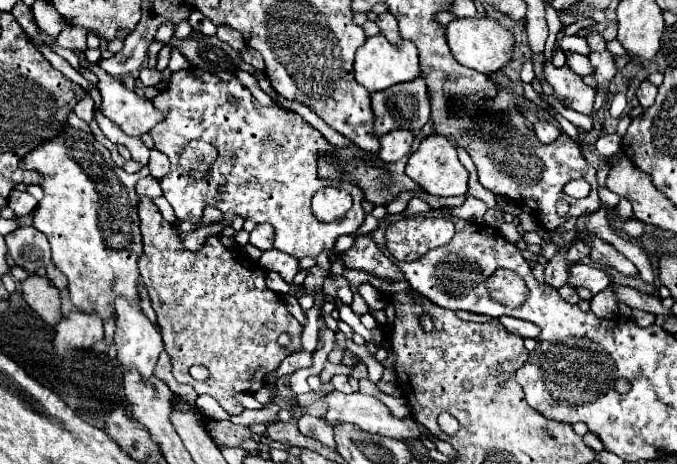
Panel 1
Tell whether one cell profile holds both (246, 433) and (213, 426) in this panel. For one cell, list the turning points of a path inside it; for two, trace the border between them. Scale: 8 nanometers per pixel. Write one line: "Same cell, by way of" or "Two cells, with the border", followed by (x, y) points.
Same cell, by way of (230, 431)

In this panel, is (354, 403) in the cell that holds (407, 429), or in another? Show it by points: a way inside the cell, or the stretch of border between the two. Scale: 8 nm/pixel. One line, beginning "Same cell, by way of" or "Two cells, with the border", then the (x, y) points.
Same cell, by way of (377, 423)

